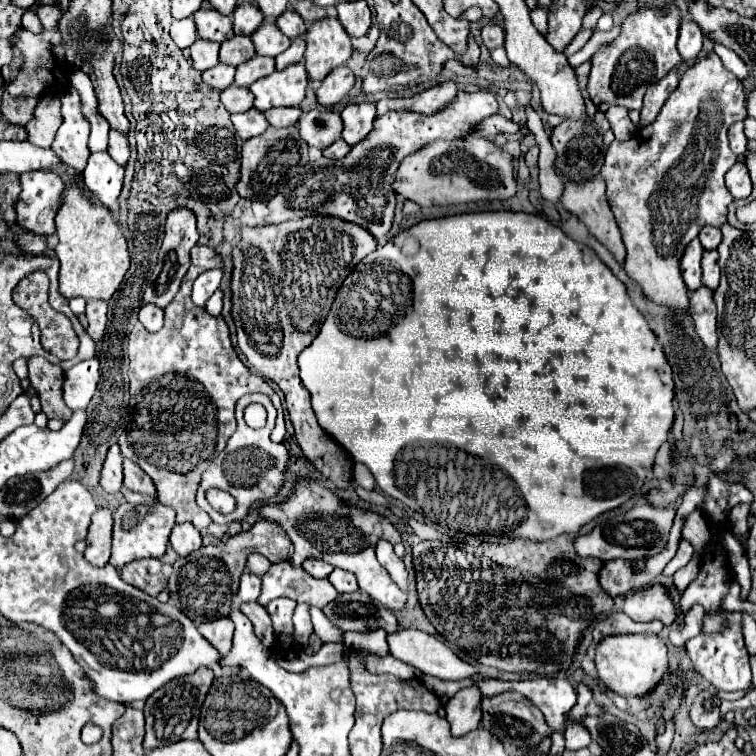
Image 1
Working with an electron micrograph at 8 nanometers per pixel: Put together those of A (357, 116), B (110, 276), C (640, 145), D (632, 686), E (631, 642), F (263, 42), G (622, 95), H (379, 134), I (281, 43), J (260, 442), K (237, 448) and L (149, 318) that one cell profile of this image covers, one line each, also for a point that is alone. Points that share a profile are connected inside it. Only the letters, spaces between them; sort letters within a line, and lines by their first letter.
A
B
C
D E
F I
G
H
J K
L

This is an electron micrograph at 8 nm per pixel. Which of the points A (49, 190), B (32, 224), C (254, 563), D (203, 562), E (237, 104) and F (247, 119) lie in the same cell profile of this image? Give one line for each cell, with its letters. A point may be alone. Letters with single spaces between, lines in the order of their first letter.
A B
C
D
E
F

